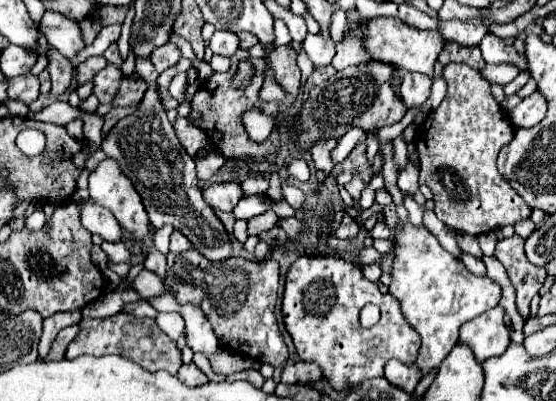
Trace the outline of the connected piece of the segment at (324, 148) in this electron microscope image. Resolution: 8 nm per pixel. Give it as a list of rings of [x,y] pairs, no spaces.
[[[319,139],[311,153],[313,153],[313,161],[315,161],[315,167],[317,169],[323,169],[327,175],[331,173],[331,169],[335,167],[335,163],[331,161],[331,149],[337,145],[337,139]]]

